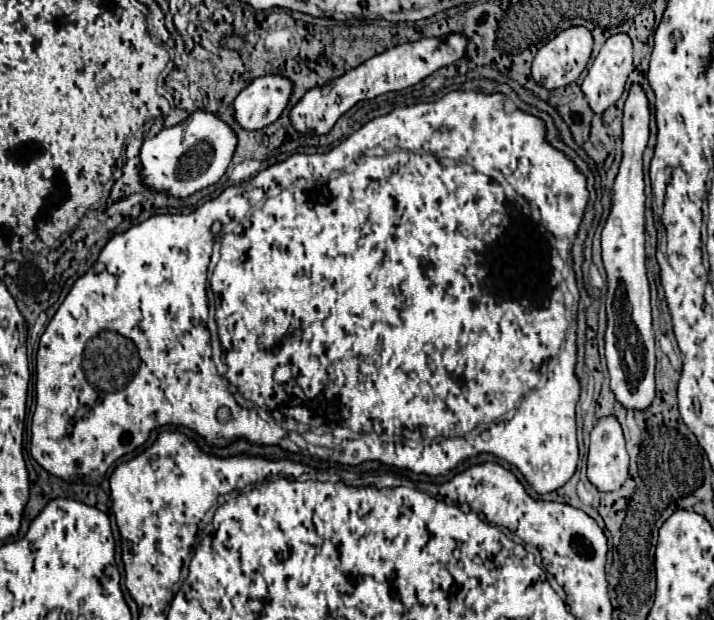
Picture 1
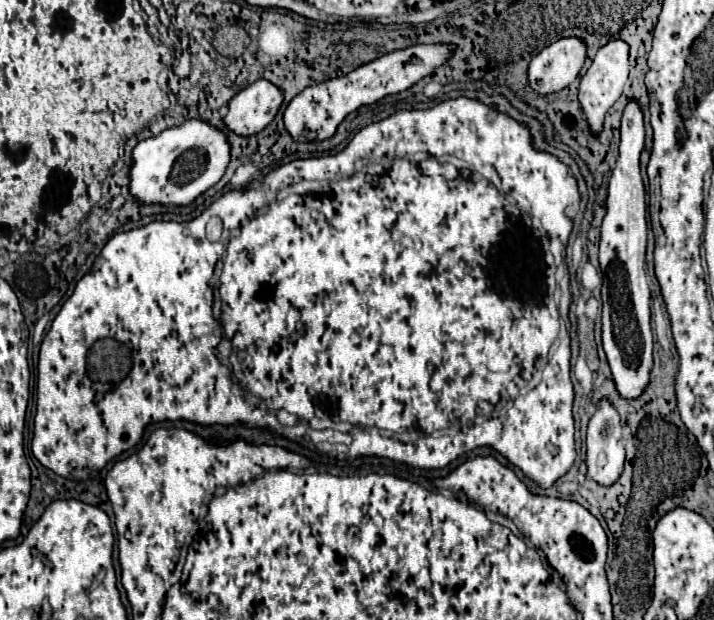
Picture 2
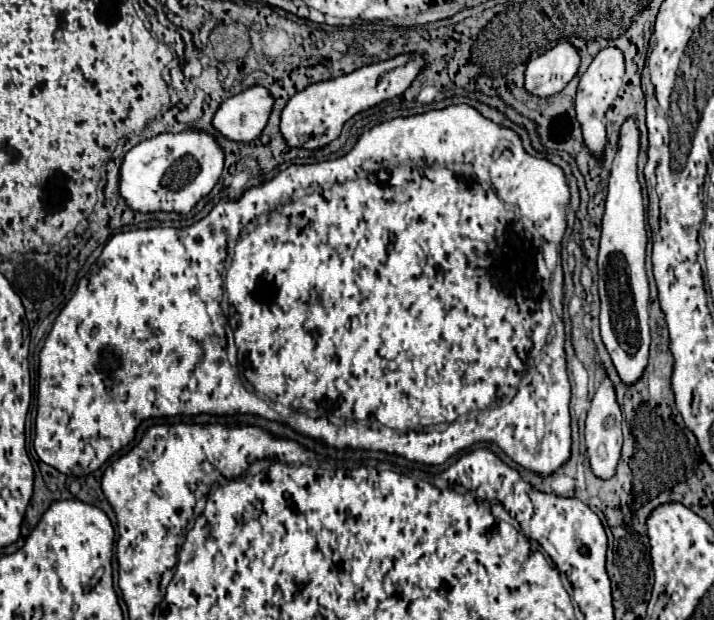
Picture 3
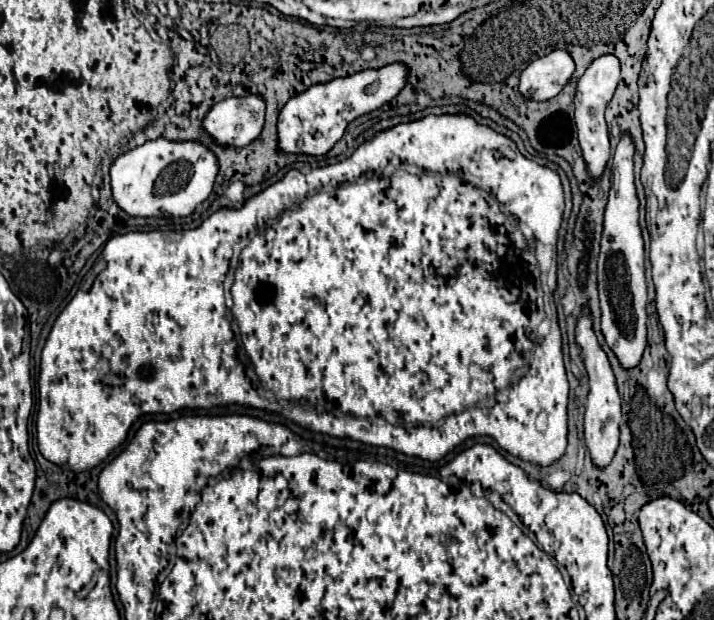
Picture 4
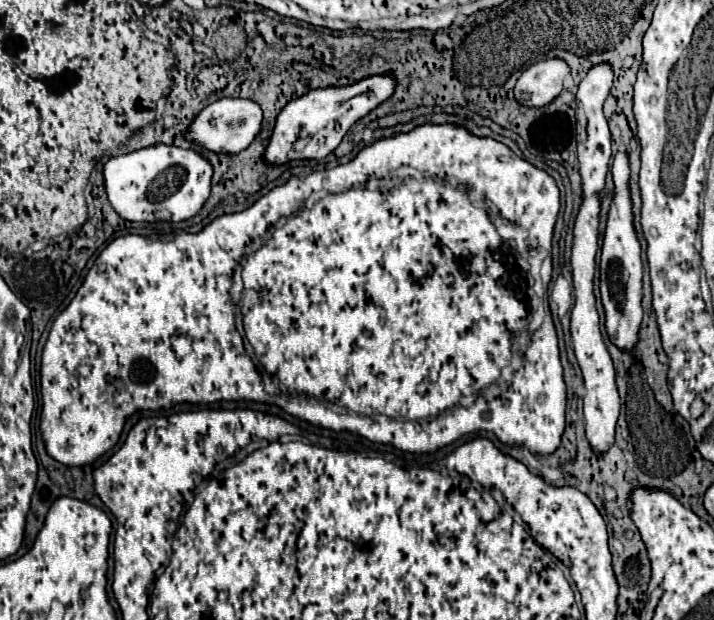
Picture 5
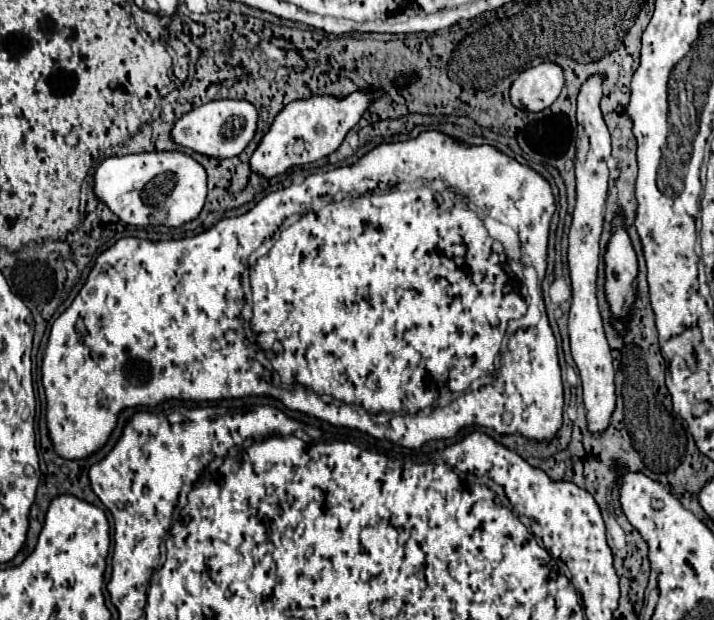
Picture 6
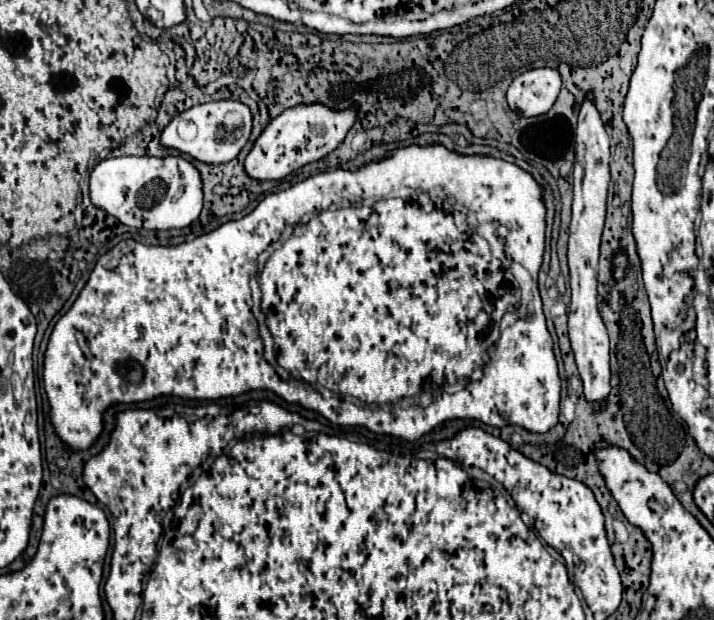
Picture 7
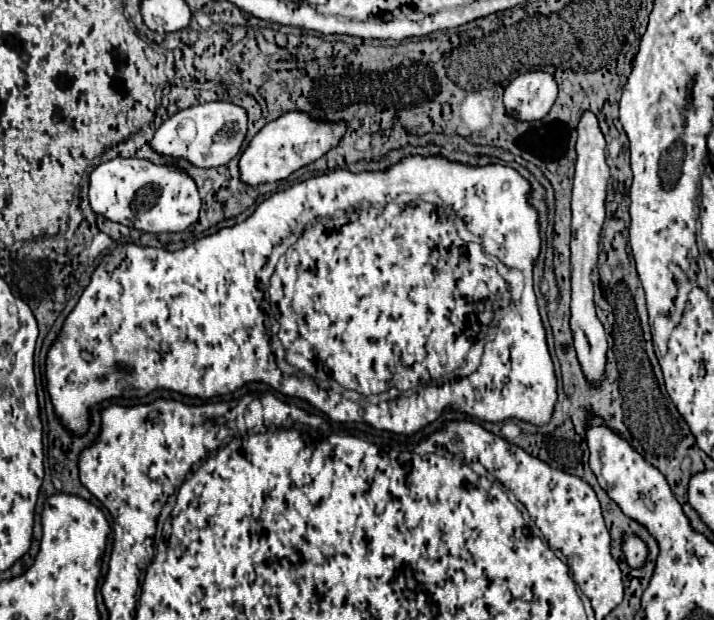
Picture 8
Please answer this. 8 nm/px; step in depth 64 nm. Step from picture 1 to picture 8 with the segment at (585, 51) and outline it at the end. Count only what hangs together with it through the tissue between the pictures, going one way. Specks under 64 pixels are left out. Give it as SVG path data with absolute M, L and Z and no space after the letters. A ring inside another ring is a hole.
M526 72L514 78L504 90L504 106L518 120L542 120L558 94L556 80L546 72Z

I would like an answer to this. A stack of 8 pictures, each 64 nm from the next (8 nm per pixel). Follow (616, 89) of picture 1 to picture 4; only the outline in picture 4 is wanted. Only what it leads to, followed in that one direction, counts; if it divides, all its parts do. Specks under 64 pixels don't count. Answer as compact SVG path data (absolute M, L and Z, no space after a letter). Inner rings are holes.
M600 56L600 60L594 60L588 66L588 70L584 72L584 76L578 80L576 98L574 98L578 142L580 142L582 158L586 162L586 170L588 170L588 176L592 178L592 182L598 182L602 178L606 162L610 158L610 136L608 136L608 126L604 120L604 108L610 102L610 98L614 96L618 80L620 80L620 64L614 56Z

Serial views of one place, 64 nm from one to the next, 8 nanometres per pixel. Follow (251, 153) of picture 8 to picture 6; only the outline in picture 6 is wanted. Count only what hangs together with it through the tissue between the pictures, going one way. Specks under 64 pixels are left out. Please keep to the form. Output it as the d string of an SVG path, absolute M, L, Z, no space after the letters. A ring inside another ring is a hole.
M354 92L344 100L332 100L332 96L312 96L308 100L290 102L276 116L274 124L270 126L270 130L264 134L258 148L254 150L254 154L250 158L252 172L270 180L270 178L284 174L286 170L290 170L294 166L316 162L316 160L332 154L342 144L348 130L358 124L364 110L370 106L372 98L376 98L376 96L364 94L364 92Z

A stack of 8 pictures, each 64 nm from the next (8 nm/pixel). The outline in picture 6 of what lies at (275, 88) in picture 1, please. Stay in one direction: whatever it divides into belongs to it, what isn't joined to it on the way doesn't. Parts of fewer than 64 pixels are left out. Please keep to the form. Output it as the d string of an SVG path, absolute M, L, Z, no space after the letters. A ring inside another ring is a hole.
M216 100L202 104L190 112L186 112L182 118L176 120L174 128L170 130L170 138L174 144L188 148L192 152L210 156L210 158L234 158L238 156L248 142L254 138L256 132L256 108L246 100Z

